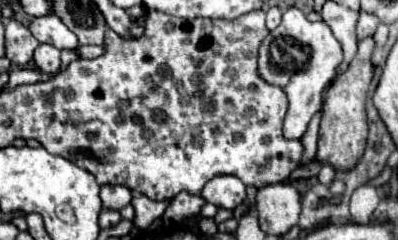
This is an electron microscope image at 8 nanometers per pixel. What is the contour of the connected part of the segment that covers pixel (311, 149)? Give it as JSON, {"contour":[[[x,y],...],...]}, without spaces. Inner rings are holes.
{"contour":[[[321,112],[309,122],[309,128],[307,132],[303,134],[301,142],[305,146],[305,154],[303,154],[303,164],[307,164],[309,160],[315,158],[315,152],[317,152],[317,130],[319,130],[319,120],[321,120]]]}

